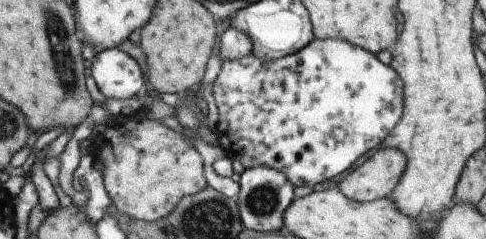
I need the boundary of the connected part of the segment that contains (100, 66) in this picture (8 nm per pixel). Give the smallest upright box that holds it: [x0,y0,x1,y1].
[88,48,145,100]

